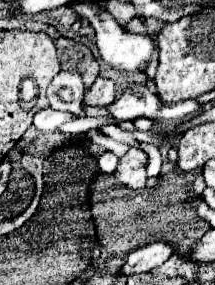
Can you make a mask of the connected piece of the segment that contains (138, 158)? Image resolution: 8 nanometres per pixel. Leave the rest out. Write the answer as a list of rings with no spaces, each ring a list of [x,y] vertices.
[[[130,149],[124,157],[120,157],[116,171],[112,173],[118,183],[130,189],[146,187],[146,153],[142,149]]]

